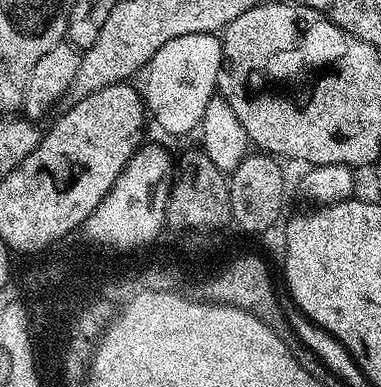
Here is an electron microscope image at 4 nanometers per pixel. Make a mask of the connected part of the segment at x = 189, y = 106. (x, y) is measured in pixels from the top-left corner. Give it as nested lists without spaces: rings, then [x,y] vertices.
[[[203,32],[202,34],[182,34],[158,54],[146,66],[148,81],[142,87],[147,111],[156,119],[156,124],[172,136],[184,136],[187,132],[195,133],[200,127],[200,119],[206,114],[206,106],[217,95],[216,83],[220,67],[224,61],[224,46],[219,35]]]

